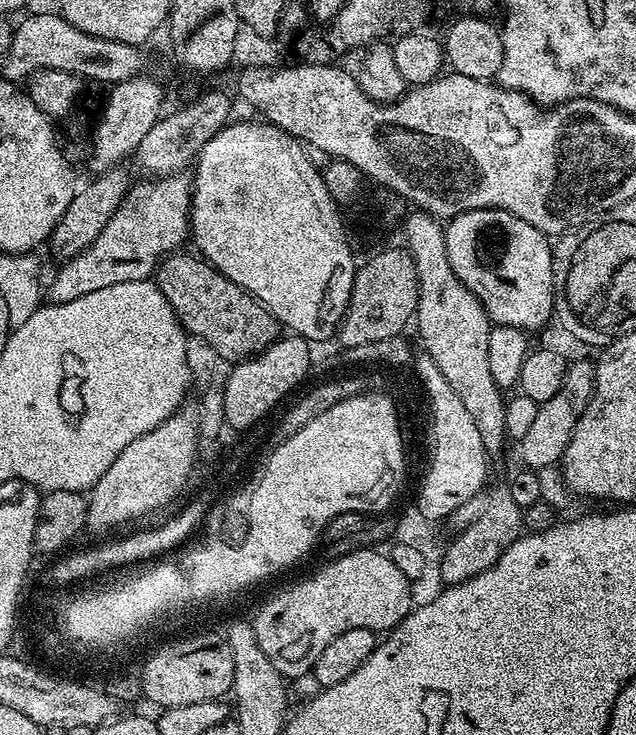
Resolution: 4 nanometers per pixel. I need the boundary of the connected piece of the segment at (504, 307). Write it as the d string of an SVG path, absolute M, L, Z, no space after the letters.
M497 208L470 210L469 212L463 212L457 216L453 216L447 221L444 229L444 241L446 242L446 254L450 258L450 266L454 270L454 274L458 274L460 281L462 281L462 283L465 284L482 302L482 306L486 310L488 319L492 321L493 325L505 324L511 328L519 328L532 334L535 333L535 328L540 328L548 319L550 321L553 319L554 285L552 283L552 244L550 243L549 237L538 230L534 230L534 226L530 226L530 222L522 222L522 218L518 218L506 210L498 210Z

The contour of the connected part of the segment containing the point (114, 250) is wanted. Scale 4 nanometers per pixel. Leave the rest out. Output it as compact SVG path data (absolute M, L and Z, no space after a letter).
M148 182L144 184L133 183L128 190L124 200L119 204L118 210L114 212L113 218L107 222L102 233L82 254L75 256L73 260L63 261L56 272L56 281L52 289L47 289L46 296L53 304L65 304L74 302L74 298L82 298L86 294L92 294L97 290L104 290L109 286L116 286L121 282L144 281L154 273L157 265L167 255L177 251L184 240L190 234L191 229L191 187L172 186L164 182L162 186L154 186Z

